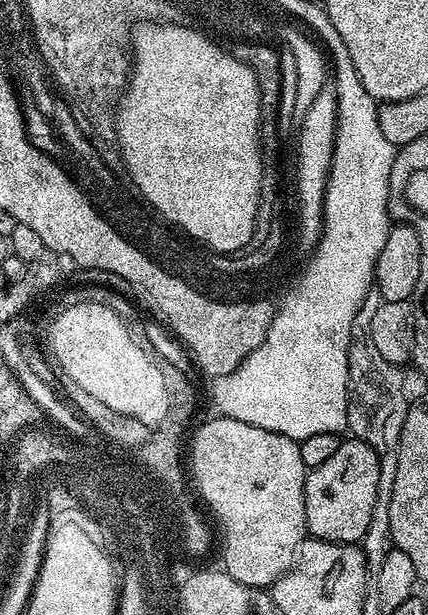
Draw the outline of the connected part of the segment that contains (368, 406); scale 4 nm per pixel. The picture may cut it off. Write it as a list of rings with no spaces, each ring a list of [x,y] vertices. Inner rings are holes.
[[[377,291],[367,293],[360,311],[356,311],[356,317],[352,319],[350,328],[350,342],[348,343],[348,387],[346,388],[346,429],[349,430],[357,440],[368,443],[372,451],[376,451],[380,463],[380,483],[376,491],[376,507],[372,507],[372,523],[368,523],[368,531],[362,536],[360,548],[366,556],[366,568],[377,571],[382,566],[388,550],[391,548],[390,520],[388,519],[388,507],[392,507],[392,483],[396,483],[396,459],[400,447],[400,431],[404,431],[404,419],[408,415],[411,402],[406,401],[406,381],[402,378],[403,370],[392,364],[372,343],[370,338],[370,324],[372,315],[376,315],[376,307],[382,305],[382,296]]]

